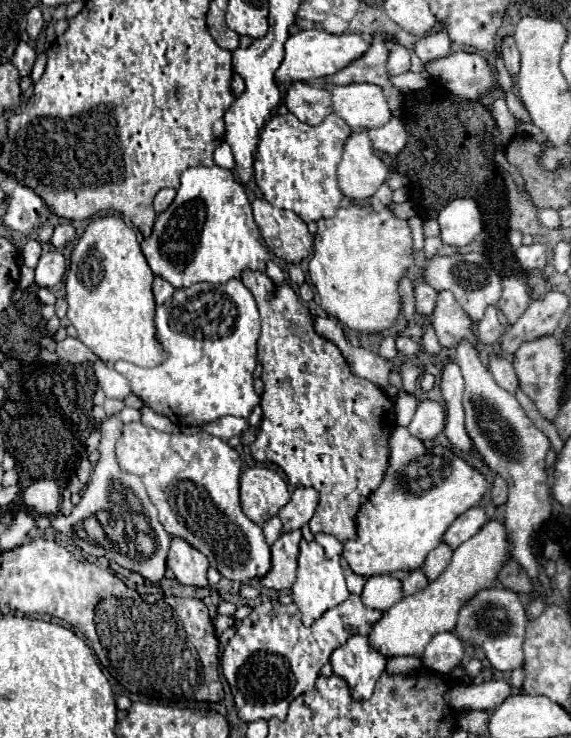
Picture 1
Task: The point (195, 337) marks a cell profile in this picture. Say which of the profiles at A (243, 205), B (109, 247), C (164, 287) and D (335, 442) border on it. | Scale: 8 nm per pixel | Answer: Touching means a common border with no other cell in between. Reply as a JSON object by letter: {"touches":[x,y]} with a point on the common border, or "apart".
{"A":{"touches":[209,283]},"B":{"touches":[158,343]},"C":{"touches":[168,300]},"D":{"touches":[259,316]}}

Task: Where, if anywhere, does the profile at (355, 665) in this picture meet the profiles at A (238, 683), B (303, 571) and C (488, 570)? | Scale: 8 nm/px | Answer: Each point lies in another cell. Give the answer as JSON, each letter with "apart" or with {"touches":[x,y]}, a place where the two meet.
{"A":{"touches":[345,643]},"B":"apart","C":{"touches":[374,648]}}

